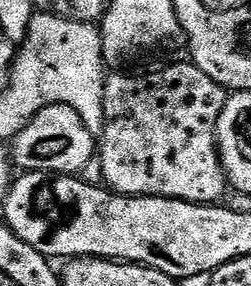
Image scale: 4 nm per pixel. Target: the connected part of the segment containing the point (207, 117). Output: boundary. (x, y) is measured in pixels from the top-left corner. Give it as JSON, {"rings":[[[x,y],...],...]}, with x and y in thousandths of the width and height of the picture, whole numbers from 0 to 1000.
{"rings":[[[769,213],[737,217],[693,220],[649,248],[598,248],[586,262],[418,266],[406,364],[422,430],[398,462],[398,566],[406,626],[434,664],[474,682],[661,682],[673,696],[841,717],[865,713],[884,678],[904,678],[900,598],[869,542],[861,448],[908,322]]]}

